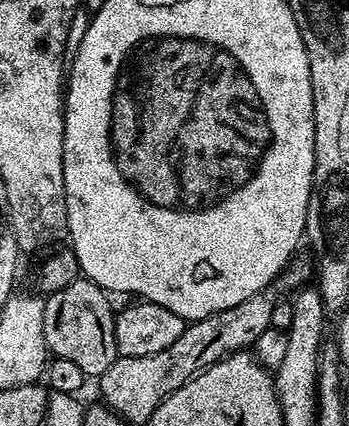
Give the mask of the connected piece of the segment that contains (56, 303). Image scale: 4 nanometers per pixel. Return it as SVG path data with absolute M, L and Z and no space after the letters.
M76 279L67 283L61 290L50 292L44 300L43 335L48 352L53 357L71 359L71 363L76 363L85 372L86 378L100 378L101 373L107 371L107 367L111 367L111 363L115 363L119 356L115 343L115 308L113 309L112 303L109 302L110 294L100 289L96 280Z

